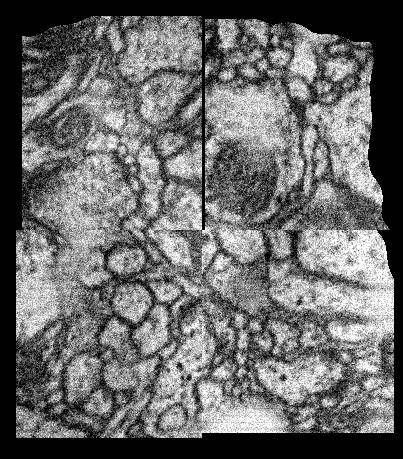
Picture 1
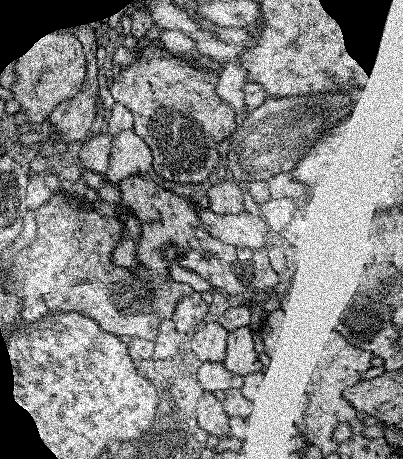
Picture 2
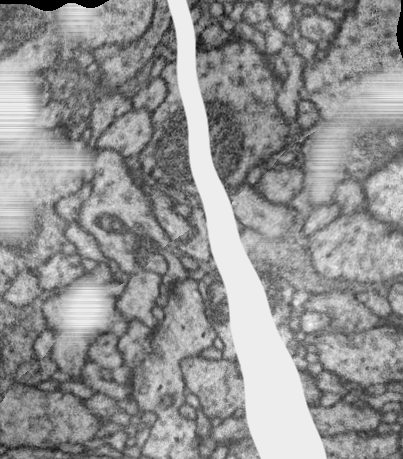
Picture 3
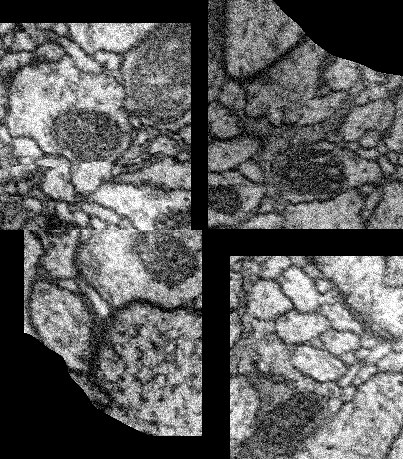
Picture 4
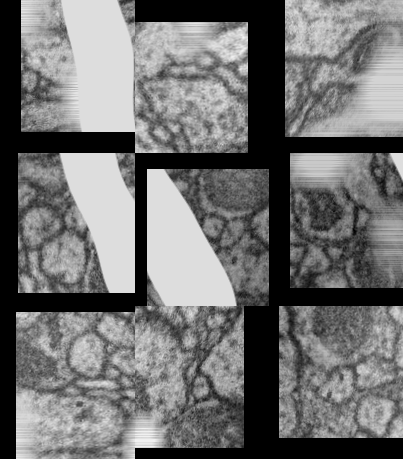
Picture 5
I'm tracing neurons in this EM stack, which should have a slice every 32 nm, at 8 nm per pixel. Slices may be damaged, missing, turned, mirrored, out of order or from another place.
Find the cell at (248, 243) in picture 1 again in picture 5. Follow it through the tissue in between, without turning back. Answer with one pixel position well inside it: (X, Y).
(355, 166)

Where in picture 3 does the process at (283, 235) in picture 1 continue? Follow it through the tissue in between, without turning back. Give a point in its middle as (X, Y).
(322, 218)

